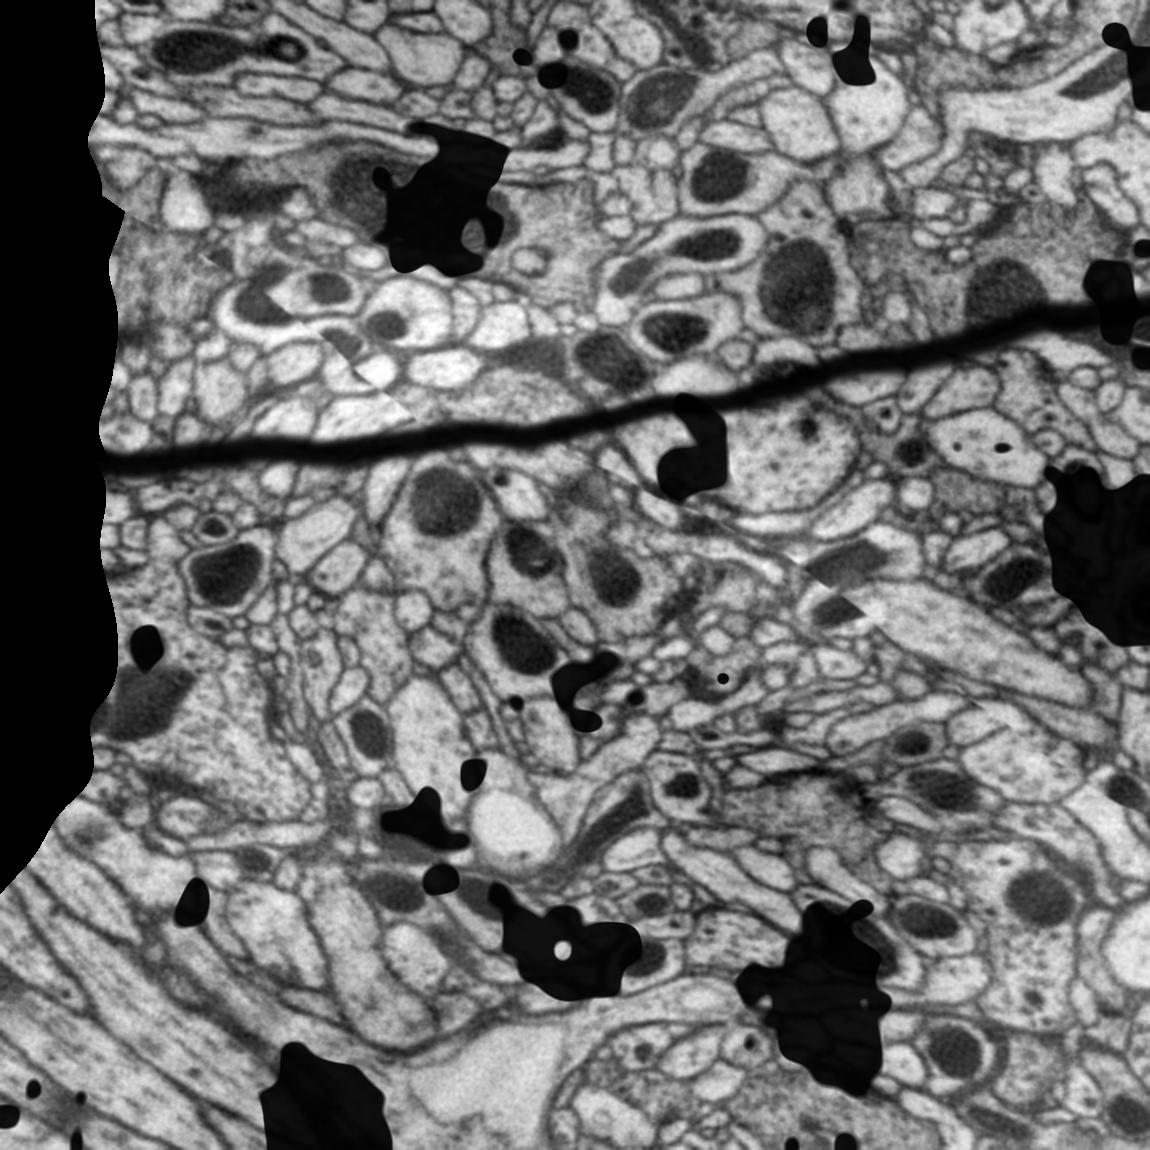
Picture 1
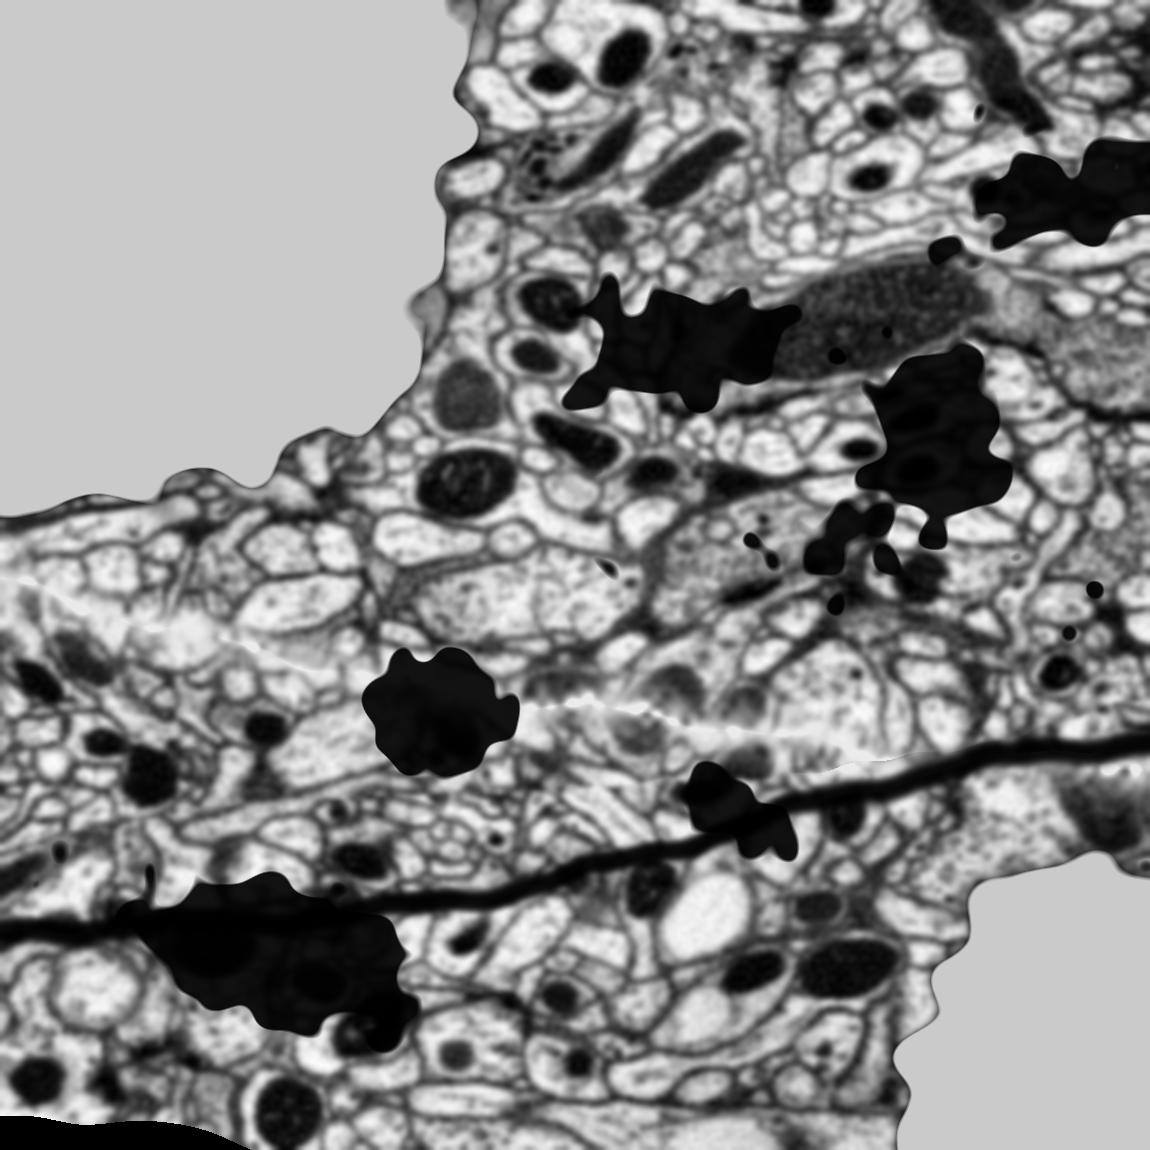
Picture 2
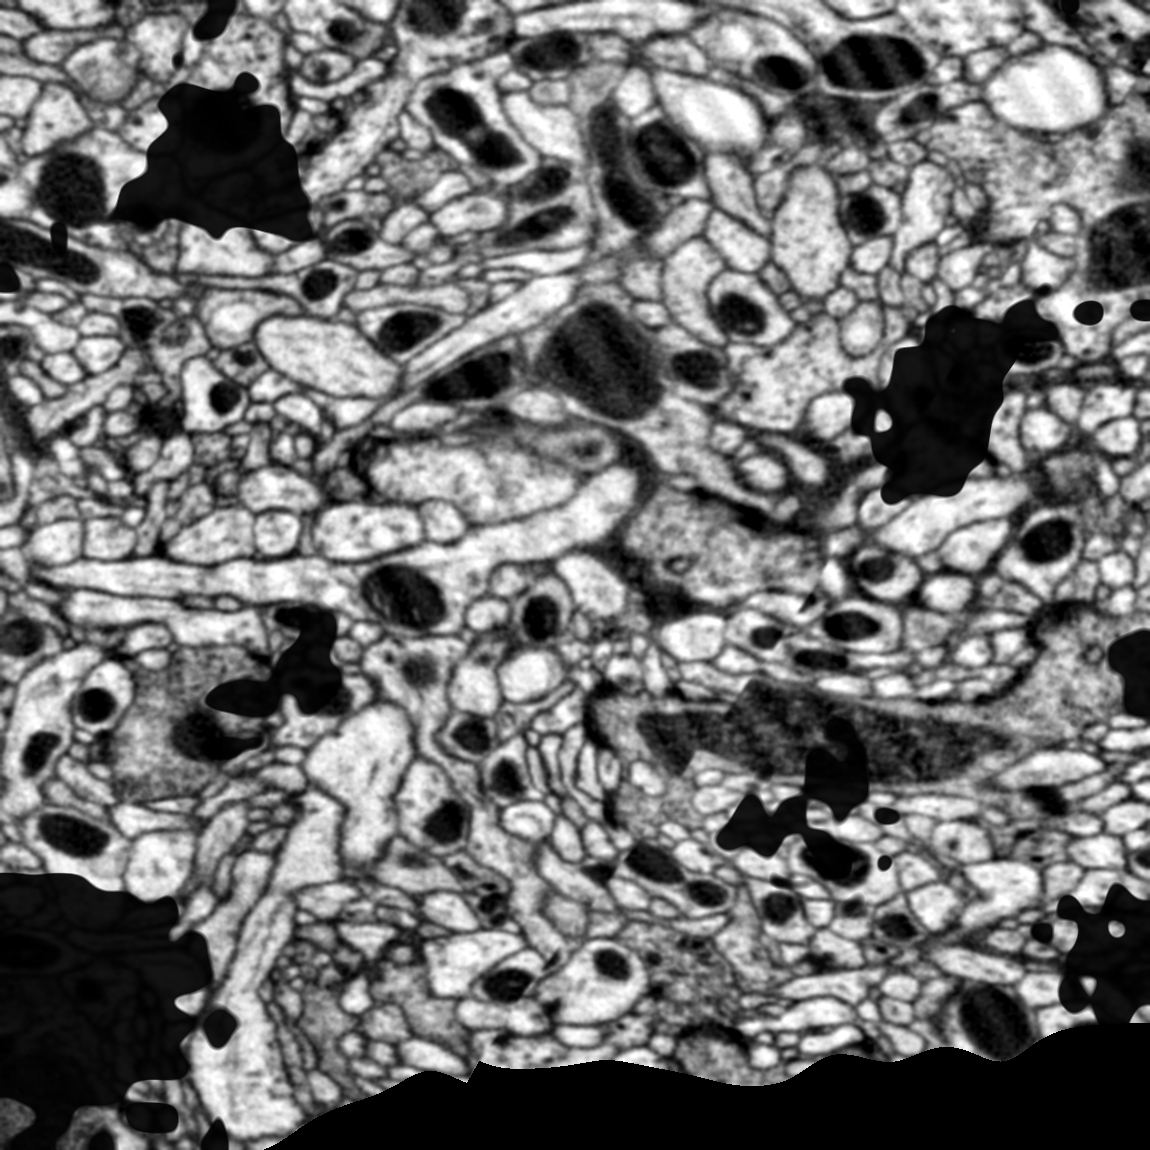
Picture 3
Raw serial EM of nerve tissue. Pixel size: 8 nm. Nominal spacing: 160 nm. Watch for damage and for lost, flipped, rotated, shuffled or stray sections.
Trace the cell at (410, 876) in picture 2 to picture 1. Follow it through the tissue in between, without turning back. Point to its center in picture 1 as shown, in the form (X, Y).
(859, 731)

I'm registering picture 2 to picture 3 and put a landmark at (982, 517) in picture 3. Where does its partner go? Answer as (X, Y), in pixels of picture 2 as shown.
(1015, 513)

